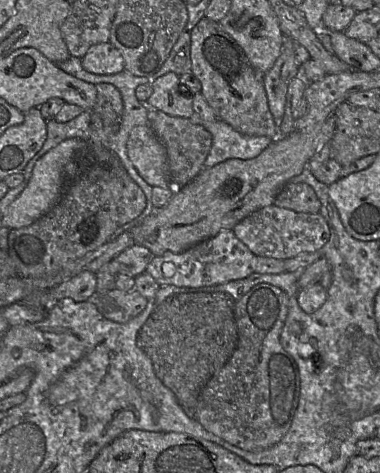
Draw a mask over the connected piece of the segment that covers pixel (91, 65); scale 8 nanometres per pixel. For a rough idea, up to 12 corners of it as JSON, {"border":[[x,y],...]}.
{"border":[[110,41],[90,47],[82,58],[88,72],[125,70],[122,54]]}

